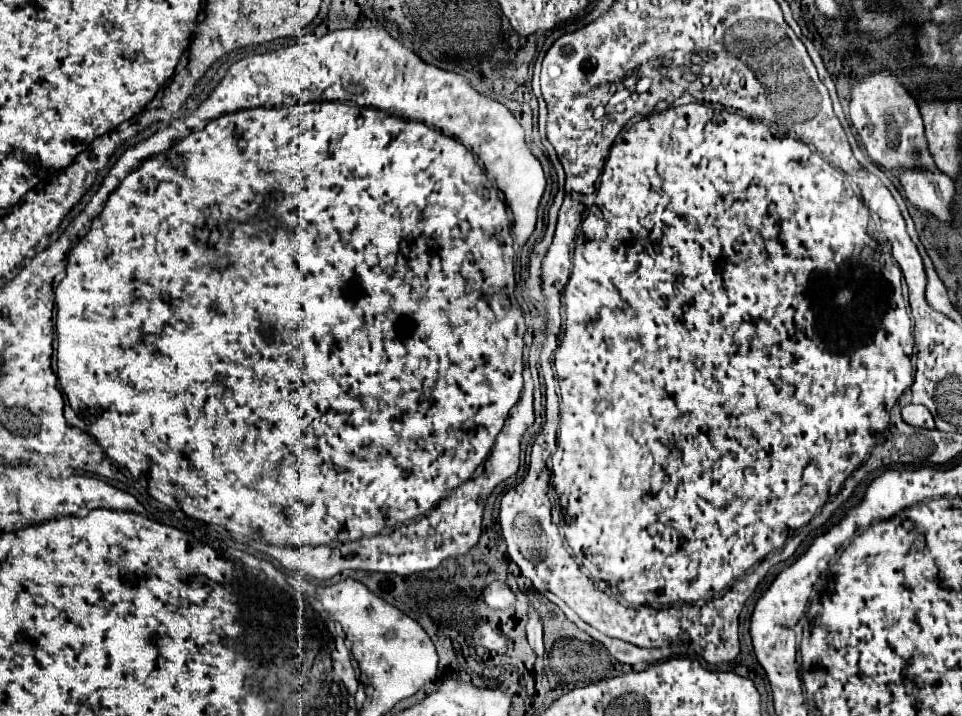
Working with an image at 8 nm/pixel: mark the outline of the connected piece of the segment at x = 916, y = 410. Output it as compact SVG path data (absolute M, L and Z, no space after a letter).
M922 404L904 406L902 408L902 420L908 422L910 426L916 426L916 428L928 428L928 430L934 428L934 418L928 412L928 408L924 408Z

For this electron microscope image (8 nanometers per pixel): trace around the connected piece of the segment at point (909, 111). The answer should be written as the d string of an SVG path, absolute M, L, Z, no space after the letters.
M874 72L852 86L850 120L858 130L872 162L884 166L894 178L906 170L936 168L924 136L924 124L916 100L900 86L894 74Z

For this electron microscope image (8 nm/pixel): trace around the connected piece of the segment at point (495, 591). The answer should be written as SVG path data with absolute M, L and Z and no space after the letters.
M492 582L492 584L484 586L482 596L490 608L498 608L498 610L508 608L516 600L516 596L512 594L512 590L508 588L506 582Z

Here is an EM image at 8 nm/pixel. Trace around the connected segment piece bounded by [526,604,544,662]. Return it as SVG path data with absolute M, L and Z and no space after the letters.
M528 608L528 624L526 624L526 634L528 634L528 642L530 646L534 648L536 656L538 656L538 662L542 662L542 656L544 656L544 644L542 644L542 622L538 618L538 612L532 608Z

